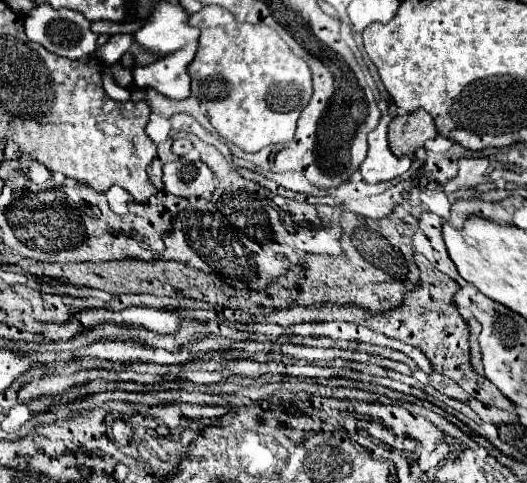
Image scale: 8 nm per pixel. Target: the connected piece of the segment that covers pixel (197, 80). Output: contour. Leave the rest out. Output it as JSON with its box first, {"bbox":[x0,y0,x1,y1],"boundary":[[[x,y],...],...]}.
{"bbox":[187,5,313,151],"boundary":[[[219,5],[202,6],[201,11],[189,15],[187,23],[199,27],[201,31],[195,59],[189,65],[191,91],[207,105],[211,125],[219,125],[215,131],[243,151],[259,151],[273,143],[291,141],[295,135],[297,119],[313,93],[309,65],[287,47],[287,43],[272,27],[241,23],[233,17],[233,13]]]}

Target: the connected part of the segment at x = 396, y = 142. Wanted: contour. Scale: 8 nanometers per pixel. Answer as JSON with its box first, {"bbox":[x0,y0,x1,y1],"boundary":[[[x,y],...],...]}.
{"bbox":[389,109,437,157],"boundary":[[[417,109],[407,115],[397,115],[389,123],[389,147],[397,157],[411,157],[427,139],[435,139],[437,129],[431,115]]]}

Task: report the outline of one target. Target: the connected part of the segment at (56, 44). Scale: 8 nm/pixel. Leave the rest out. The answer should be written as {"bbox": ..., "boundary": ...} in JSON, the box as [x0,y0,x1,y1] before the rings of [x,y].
{"bbox":[25,3,97,59],"boundary":[[[41,3],[33,11],[25,15],[25,33],[31,41],[41,43],[47,51],[67,57],[67,59],[81,59],[85,55],[93,55],[97,49],[97,35],[89,29],[89,21],[71,9],[51,9],[51,5]]]}

